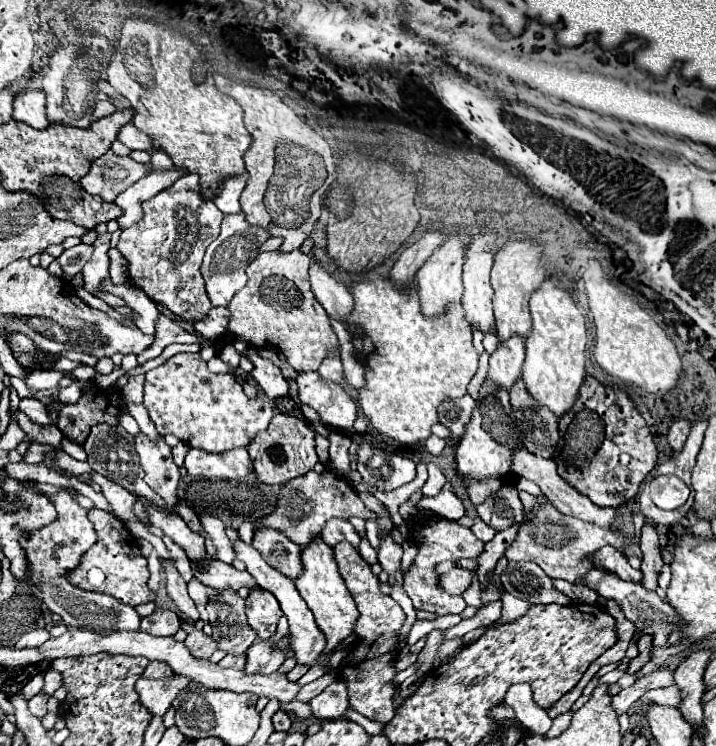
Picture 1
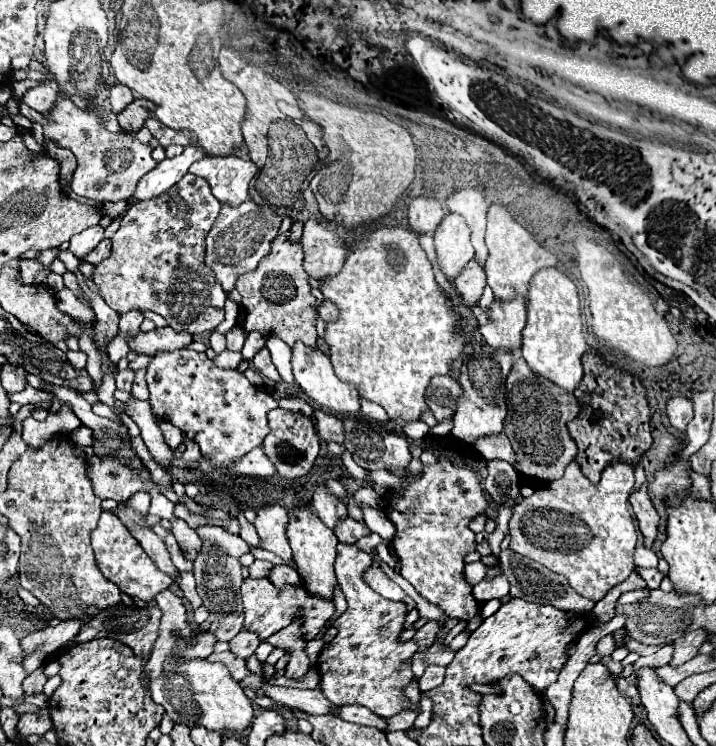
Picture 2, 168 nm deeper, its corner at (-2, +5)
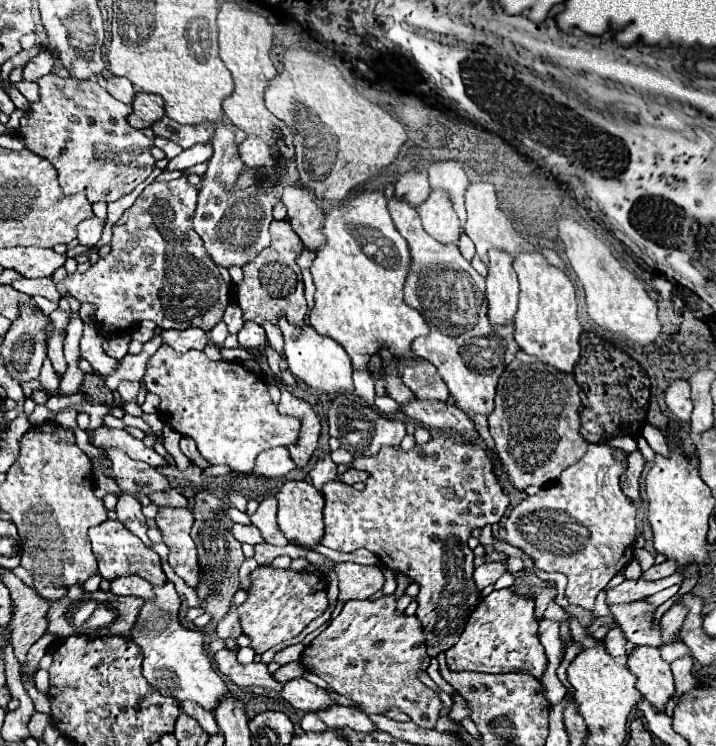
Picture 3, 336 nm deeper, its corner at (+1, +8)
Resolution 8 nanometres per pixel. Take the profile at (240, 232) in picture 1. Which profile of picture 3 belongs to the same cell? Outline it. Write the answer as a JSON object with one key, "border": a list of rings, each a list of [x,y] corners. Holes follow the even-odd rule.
{"border":[[[223,118],[215,122],[213,156],[207,162],[207,170],[197,186],[197,208],[193,216],[193,228],[201,236],[207,252],[217,266],[243,266],[249,258],[255,258],[265,246],[269,246],[269,222],[273,220],[273,202],[261,186],[251,186],[239,190],[235,186],[239,174],[243,172],[243,162],[239,158],[239,146],[235,142],[235,126],[231,120]]]}

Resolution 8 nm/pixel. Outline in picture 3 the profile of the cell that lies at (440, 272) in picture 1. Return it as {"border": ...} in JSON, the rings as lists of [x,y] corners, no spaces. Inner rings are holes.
{"border":[[[431,190],[427,200],[417,208],[419,218],[423,222],[425,232],[443,242],[443,244],[457,244],[461,226],[459,218],[453,210],[451,198],[443,190]]]}

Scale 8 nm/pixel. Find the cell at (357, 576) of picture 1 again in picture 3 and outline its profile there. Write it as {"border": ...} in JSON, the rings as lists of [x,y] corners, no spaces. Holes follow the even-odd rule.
{"border":[[[383,595],[380,598],[369,600],[349,600],[345,602],[343,610],[337,618],[331,618],[327,628],[313,638],[313,642],[303,650],[301,664],[305,670],[317,674],[323,678],[337,694],[343,694],[355,702],[361,704],[361,710],[367,714],[383,714],[389,708],[397,706],[401,708],[417,726],[433,730],[437,724],[437,718],[441,714],[441,698],[431,688],[427,688],[419,680],[419,672],[429,668],[429,654],[425,648],[425,636],[421,630],[421,624],[415,616],[403,616],[395,612],[395,596]]]}

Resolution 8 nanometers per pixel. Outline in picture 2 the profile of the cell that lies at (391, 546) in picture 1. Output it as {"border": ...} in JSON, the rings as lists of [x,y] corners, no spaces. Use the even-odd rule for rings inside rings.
{"border":[[[428,621],[422,628],[420,628],[414,637],[418,644],[418,651],[425,651],[435,640],[435,636],[441,625],[438,621]]]}

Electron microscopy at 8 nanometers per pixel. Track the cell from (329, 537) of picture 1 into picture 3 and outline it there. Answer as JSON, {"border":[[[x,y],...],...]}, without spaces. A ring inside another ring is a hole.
{"border":[[[319,454],[319,456],[317,456],[317,464],[315,464],[315,468],[309,472],[309,476],[311,476],[313,486],[315,486],[317,490],[321,490],[321,486],[323,486],[325,482],[331,482],[331,480],[337,478],[337,464],[331,460],[329,454]]]}

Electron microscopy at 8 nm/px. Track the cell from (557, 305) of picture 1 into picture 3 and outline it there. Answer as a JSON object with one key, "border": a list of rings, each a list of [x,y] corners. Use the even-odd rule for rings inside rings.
{"border":[[[521,252],[513,258],[519,276],[519,310],[515,314],[515,340],[523,352],[537,356],[541,362],[563,372],[573,372],[579,360],[579,336],[583,332],[577,318],[575,286],[565,272],[551,266],[541,252]]]}

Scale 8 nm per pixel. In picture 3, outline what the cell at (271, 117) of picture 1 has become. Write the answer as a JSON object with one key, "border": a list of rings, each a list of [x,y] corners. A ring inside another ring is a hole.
{"border":[[[223,2],[217,14],[219,28],[219,56],[233,76],[233,92],[223,100],[225,116],[241,130],[247,132],[247,140],[239,144],[241,160],[247,168],[269,168],[273,166],[273,154],[269,142],[275,142],[279,120],[267,110],[263,92],[269,80],[277,74],[273,62],[269,60],[269,50],[273,44],[271,24],[257,12],[251,12],[237,2]]]}

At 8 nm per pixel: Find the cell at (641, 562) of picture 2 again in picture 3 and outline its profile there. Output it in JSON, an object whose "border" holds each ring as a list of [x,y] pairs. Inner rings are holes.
{"border":[[[637,548],[637,550],[635,550],[635,558],[639,560],[643,572],[649,570],[649,568],[655,564],[655,556],[651,556],[645,548]]]}

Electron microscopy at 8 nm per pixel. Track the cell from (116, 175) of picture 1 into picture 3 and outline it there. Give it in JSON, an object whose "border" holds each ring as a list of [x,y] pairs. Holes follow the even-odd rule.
{"border":[[[47,74],[39,78],[39,100],[29,104],[27,124],[19,128],[19,138],[27,150],[47,158],[59,172],[59,184],[65,194],[85,194],[89,202],[113,202],[135,190],[137,184],[145,182],[155,166],[151,154],[151,138],[141,130],[129,126],[127,116],[133,112],[129,104],[115,100],[103,86],[93,80],[75,80],[71,76],[63,78],[57,74]]]}

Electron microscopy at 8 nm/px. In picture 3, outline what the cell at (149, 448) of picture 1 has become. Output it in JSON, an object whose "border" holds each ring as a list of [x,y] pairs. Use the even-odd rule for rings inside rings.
{"border":[[[125,380],[125,382],[121,382],[121,384],[119,384],[117,392],[121,394],[121,398],[123,398],[125,402],[129,402],[129,400],[137,398],[139,388],[141,388],[141,384],[139,384],[139,382],[127,382],[127,380]]]}

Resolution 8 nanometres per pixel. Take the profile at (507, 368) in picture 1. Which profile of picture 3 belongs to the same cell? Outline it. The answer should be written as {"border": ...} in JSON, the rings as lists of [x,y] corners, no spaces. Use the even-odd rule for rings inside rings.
{"border":[[[491,248],[491,250],[489,250],[487,300],[489,300],[489,320],[491,320],[493,324],[513,322],[513,314],[517,312],[517,296],[519,296],[519,286],[517,286],[517,274],[513,274],[511,260],[513,260],[513,256],[509,256],[505,250],[497,250],[497,248]]]}

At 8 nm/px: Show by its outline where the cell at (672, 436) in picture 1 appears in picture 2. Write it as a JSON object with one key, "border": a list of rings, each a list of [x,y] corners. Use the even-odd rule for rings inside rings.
{"border":[[[672,397],[668,401],[668,421],[674,429],[678,429],[680,433],[686,431],[686,425],[690,423],[690,419],[694,417],[692,411],[692,401],[686,397]]]}

